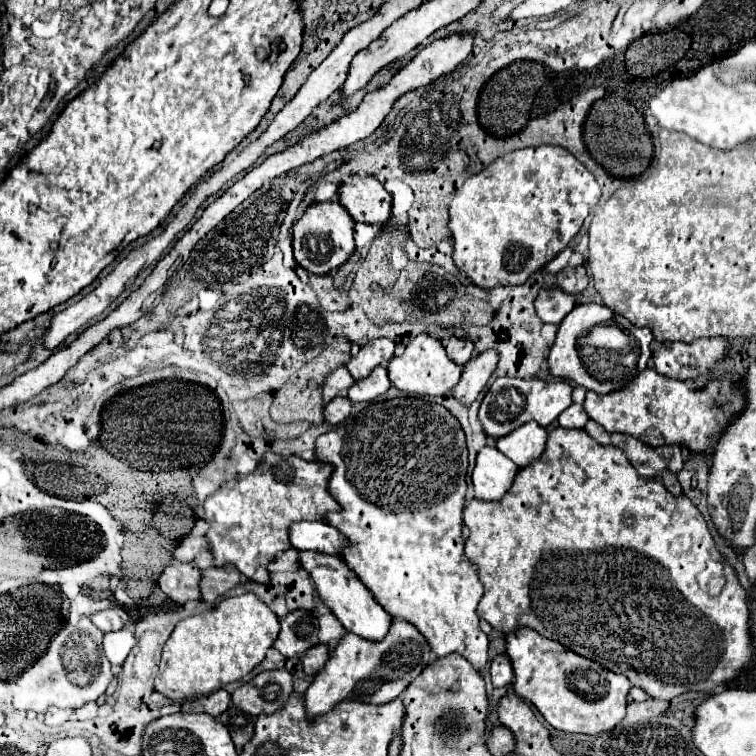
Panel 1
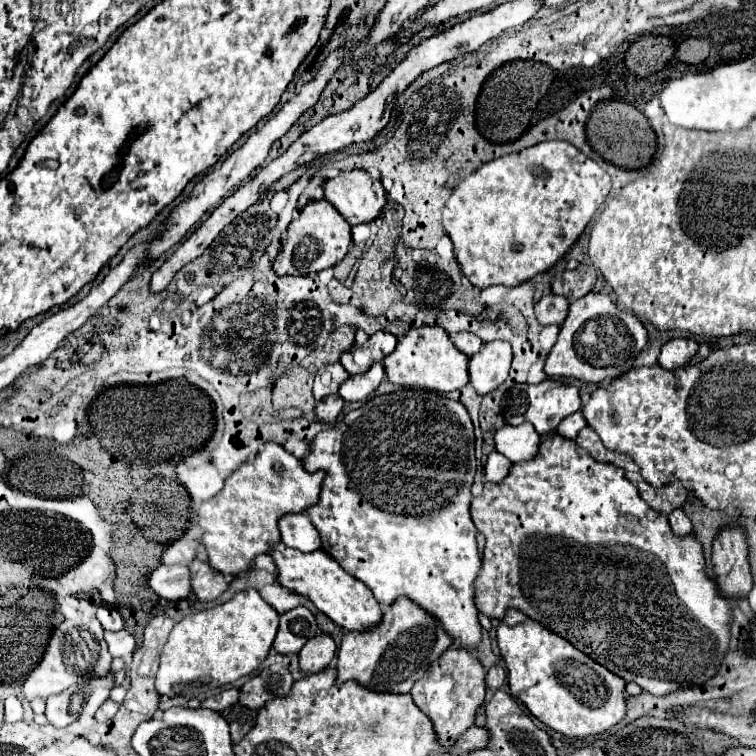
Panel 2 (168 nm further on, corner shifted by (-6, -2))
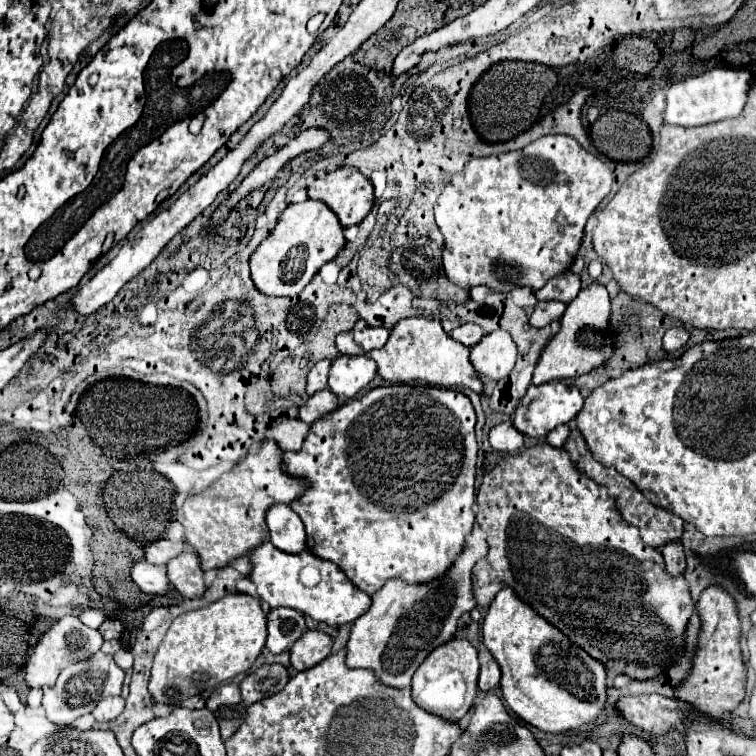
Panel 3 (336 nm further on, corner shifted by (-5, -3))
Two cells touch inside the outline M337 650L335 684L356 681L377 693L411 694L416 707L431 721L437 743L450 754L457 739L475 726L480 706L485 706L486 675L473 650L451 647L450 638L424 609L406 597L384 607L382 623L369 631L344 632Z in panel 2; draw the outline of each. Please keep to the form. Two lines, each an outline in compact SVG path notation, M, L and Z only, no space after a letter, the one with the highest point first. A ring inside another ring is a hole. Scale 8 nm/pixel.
M406 597L384 607L382 623L369 631L344 632L337 650L335 684L356 681L365 690L377 693L410 694L416 681L423 677L430 664L452 645L450 638L424 609Z
M449 647L410 690L416 707L431 721L437 743L446 754L465 731L475 726L478 708L485 706L487 671L478 659L473 650Z

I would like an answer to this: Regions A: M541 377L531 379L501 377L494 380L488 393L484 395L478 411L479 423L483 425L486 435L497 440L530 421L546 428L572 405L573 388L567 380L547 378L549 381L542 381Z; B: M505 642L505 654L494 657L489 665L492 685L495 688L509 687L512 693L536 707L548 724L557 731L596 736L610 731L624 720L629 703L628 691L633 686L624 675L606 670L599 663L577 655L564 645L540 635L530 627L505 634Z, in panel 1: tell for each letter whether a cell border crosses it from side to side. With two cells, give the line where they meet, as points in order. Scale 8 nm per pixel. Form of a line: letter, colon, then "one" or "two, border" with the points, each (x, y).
A: one
B: two, border (505, 653), (513, 671), (510, 687)

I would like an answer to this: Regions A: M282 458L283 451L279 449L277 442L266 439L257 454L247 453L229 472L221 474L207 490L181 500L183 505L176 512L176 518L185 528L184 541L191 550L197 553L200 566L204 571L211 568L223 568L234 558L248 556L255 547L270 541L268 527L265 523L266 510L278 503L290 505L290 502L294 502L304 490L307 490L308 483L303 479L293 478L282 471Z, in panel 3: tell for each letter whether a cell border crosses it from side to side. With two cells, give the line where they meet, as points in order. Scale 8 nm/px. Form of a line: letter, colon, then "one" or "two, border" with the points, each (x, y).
A: one

